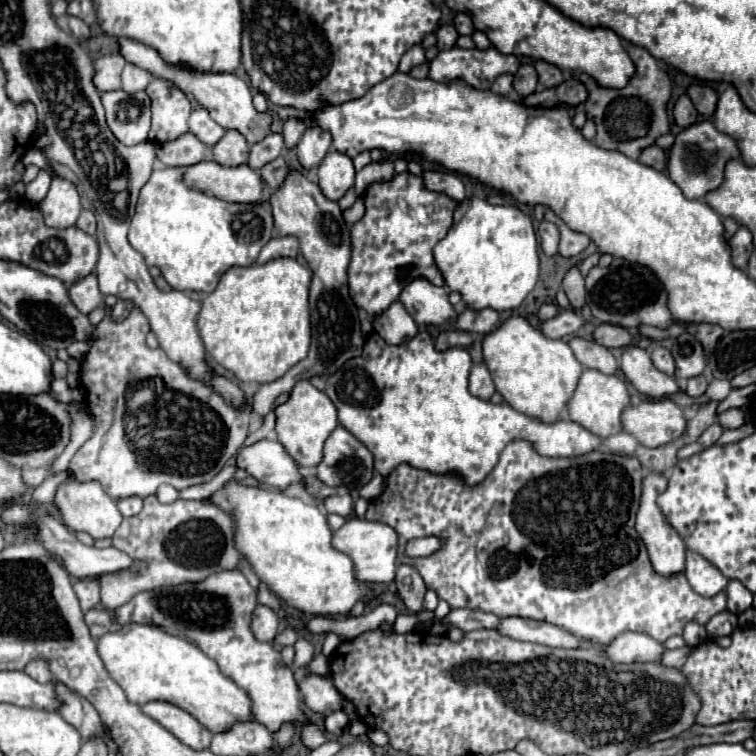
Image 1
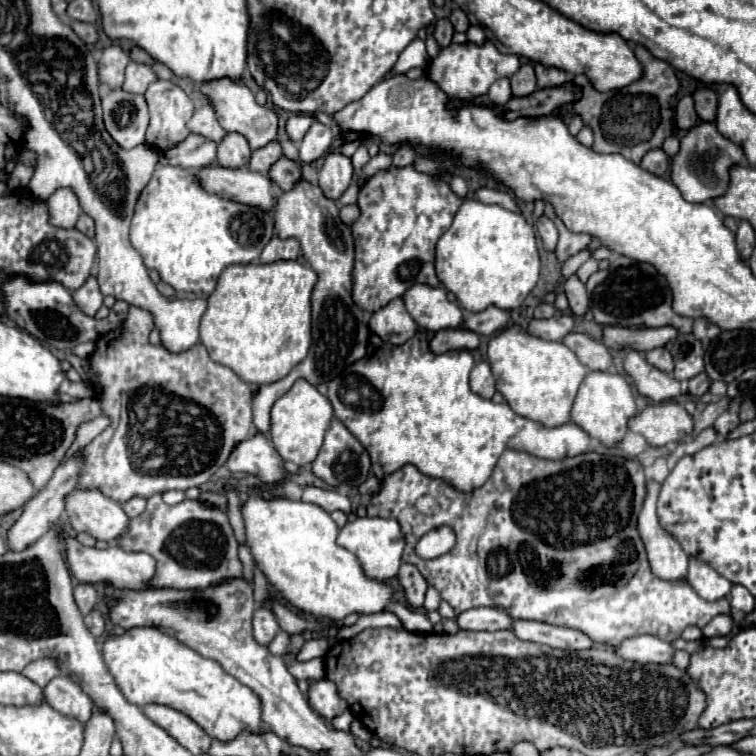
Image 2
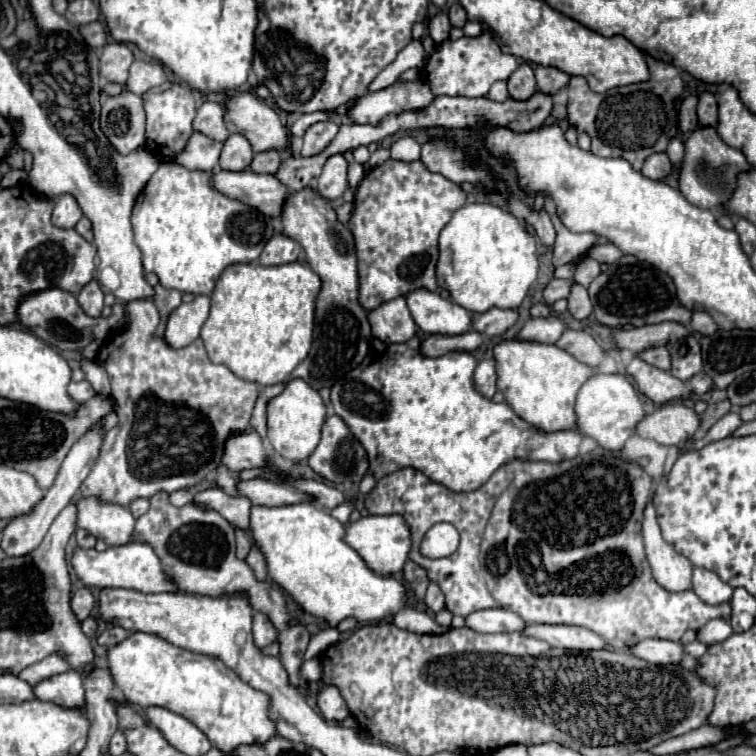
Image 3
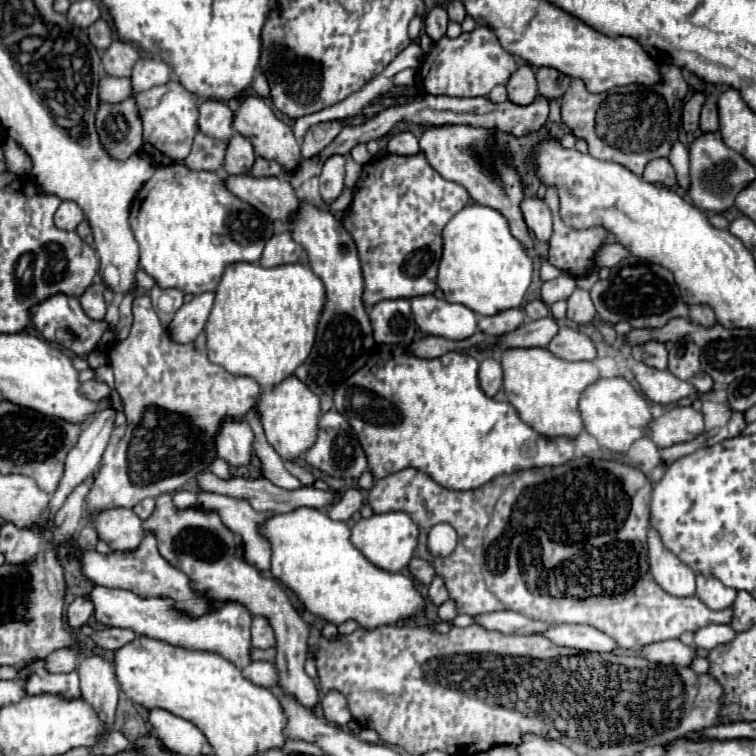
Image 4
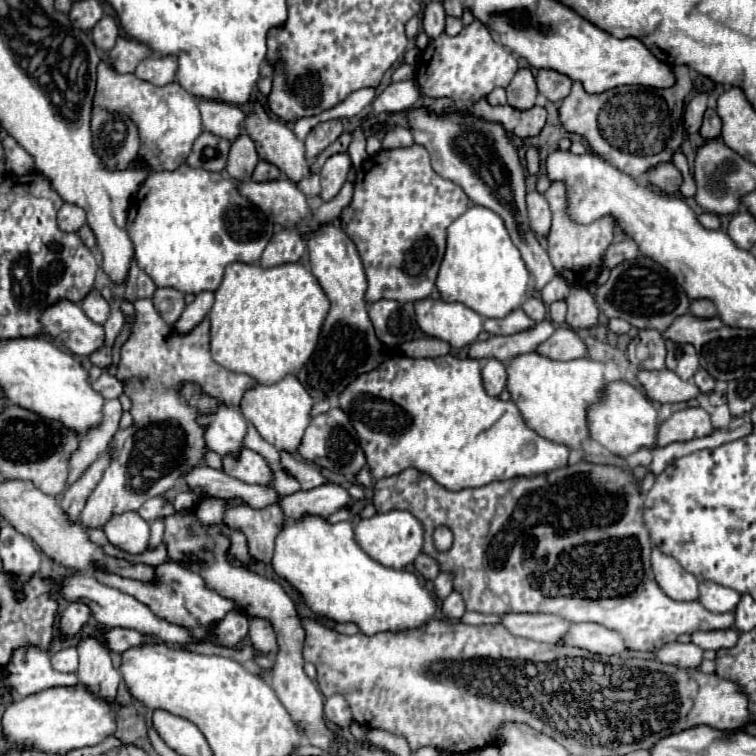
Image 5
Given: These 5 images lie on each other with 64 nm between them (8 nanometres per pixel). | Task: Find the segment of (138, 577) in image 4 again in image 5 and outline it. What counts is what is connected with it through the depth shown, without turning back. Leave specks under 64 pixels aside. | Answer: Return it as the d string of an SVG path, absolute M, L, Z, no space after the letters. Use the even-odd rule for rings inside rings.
M154 520L150 524L150 550L154 550L158 546L158 540L162 540L162 534L164 534L164 524L160 520ZM162 562L162 564L154 566L154 576L156 578L152 582L124 578L120 574L110 572L106 568L100 568L100 566L92 568L92 574L94 574L94 578L98 578L98 582L102 582L106 586L112 586L112 588L118 588L118 590L134 596L136 600L144 602L146 606L150 606L150 610L156 616L160 616L160 618L164 618L164 620L168 620L172 624L180 624L180 626L192 630L192 634L196 638L204 638L208 626L214 620L222 620L230 610L238 610L236 602L222 598L218 592L210 590L198 574L178 566L174 562Z

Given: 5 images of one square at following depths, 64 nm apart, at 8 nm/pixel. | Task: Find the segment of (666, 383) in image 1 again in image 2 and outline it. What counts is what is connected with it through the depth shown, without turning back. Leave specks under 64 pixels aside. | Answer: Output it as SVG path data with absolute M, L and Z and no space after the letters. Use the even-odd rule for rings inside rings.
M630 350L624 360L624 370L632 378L636 390L656 404L672 400L672 398L680 396L680 392L682 392L680 382L672 374L666 374L666 372L650 366L646 362L644 352Z

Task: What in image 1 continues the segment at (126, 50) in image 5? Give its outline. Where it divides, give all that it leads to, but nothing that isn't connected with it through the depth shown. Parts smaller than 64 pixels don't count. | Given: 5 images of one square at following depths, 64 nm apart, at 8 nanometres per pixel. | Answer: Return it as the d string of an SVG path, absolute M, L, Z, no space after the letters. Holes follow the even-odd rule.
M104 54L94 62L94 86L98 92L120 88L120 74L126 60L120 54Z

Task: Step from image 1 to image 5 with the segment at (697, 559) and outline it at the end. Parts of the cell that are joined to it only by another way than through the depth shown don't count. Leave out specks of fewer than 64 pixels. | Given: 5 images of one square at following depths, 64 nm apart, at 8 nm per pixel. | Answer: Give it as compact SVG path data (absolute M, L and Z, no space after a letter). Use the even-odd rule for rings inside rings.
M700 582L698 590L702 606L706 606L710 612L730 612L740 600L740 594L736 590L720 586L716 582Z

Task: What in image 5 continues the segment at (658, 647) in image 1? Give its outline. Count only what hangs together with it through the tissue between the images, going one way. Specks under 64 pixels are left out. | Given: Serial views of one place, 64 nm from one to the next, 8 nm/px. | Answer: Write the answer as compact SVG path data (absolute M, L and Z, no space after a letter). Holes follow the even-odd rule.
M668 642L654 650L654 658L658 662L682 666L682 668L696 668L702 662L702 648L696 644L682 644L682 642Z

